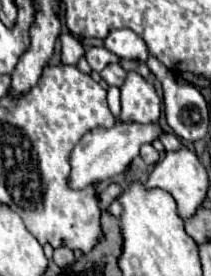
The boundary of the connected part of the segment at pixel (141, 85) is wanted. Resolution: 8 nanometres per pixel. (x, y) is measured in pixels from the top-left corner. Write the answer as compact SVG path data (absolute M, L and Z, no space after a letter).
M130 71L124 85L120 87L122 93L122 111L120 121L124 123L158 123L162 101L152 83L148 83L136 71Z

